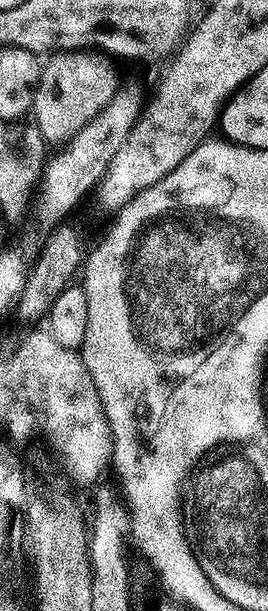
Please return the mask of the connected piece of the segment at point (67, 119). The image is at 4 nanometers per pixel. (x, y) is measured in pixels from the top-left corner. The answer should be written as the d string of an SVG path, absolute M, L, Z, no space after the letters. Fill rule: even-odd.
M60 49L49 54L42 63L40 82L32 93L30 112L35 126L46 141L59 144L86 124L111 101L118 87L113 60L92 49Z

